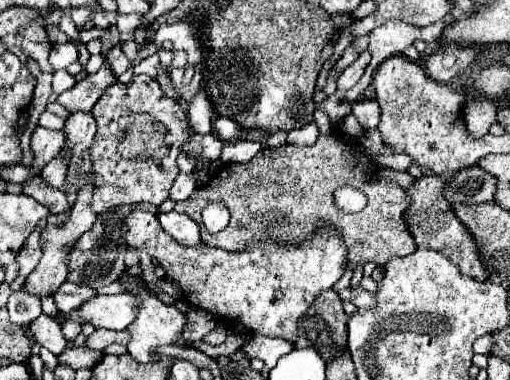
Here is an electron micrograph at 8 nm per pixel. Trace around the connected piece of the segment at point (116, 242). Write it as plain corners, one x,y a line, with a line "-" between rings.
123,205
123,207
103,211
97,215
93,229
81,235
81,239
77,241
71,253
71,261
69,261
69,281
71,283
85,283
85,285
91,285
93,289
99,289
99,287
111,285
115,279
119,279
119,275
127,271
123,263
127,247
129,247
125,241
125,231
127,231
125,219
127,219
127,213
131,211
133,209
129,205

